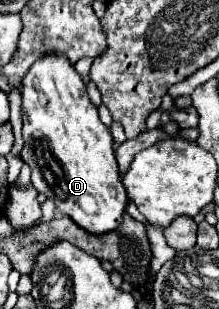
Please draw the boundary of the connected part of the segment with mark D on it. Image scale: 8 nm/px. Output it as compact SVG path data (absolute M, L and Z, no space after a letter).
M55 51L41 55L23 79L21 95L25 139L21 159L31 167L33 187L85 231L99 235L119 227L127 193L117 169L113 137L101 123L73 63Z

